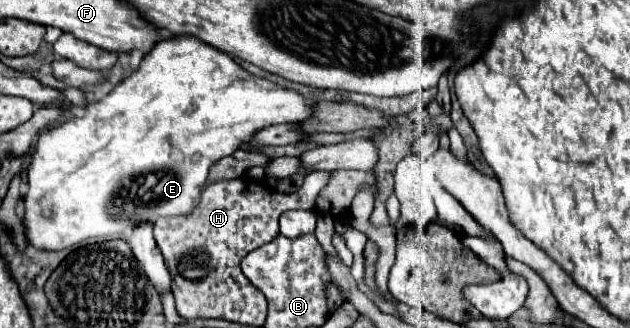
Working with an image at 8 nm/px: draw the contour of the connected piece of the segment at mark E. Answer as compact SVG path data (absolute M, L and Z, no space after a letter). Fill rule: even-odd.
M175 36L175 38L167 38L157 42L149 54L143 56L139 68L127 76L125 80L121 80L121 84L117 84L103 100L89 104L81 114L73 116L71 120L63 122L61 126L49 128L45 130L39 140L37 140L37 148L31 154L31 164L29 164L29 190L23 196L25 202L25 236L27 240L43 250L67 250L69 252L82 248L89 244L100 244L115 239L126 239L127 231L133 228L139 220L147 222L155 222L159 216L177 216L177 214L189 214L199 200L201 194L201 186L205 184L209 166L213 162L217 162L223 156L233 154L243 142L251 140L251 136L271 124L289 124L289 122L299 122L305 120L311 114L311 102L307 102L303 96L299 96L295 90L287 90L281 88L265 78L253 76L249 72L245 72L229 54L219 52L217 48L209 48L209 44L203 44L203 40L197 40L195 36Z

